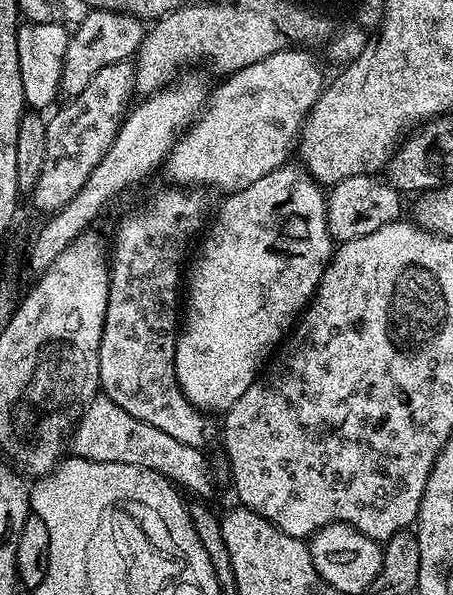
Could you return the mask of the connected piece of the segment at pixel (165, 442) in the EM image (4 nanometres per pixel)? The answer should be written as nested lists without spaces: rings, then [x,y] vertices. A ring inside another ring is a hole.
[[[106,397],[92,399],[83,410],[83,416],[69,436],[69,451],[74,458],[89,462],[119,462],[156,471],[188,496],[195,495],[191,497],[203,497],[199,495],[207,495],[213,488],[213,469],[207,465],[200,448],[190,447],[169,437],[169,433],[149,425],[149,421],[129,417],[125,409],[113,405],[113,401]]]

